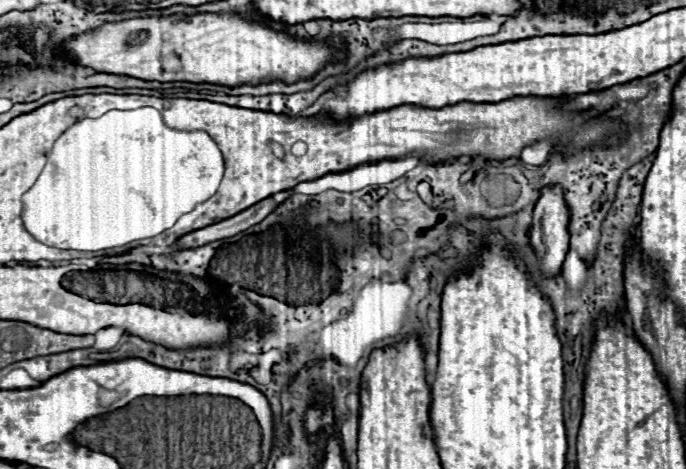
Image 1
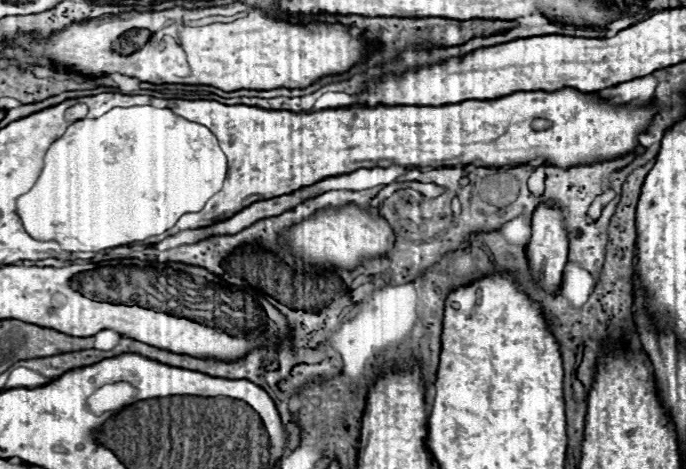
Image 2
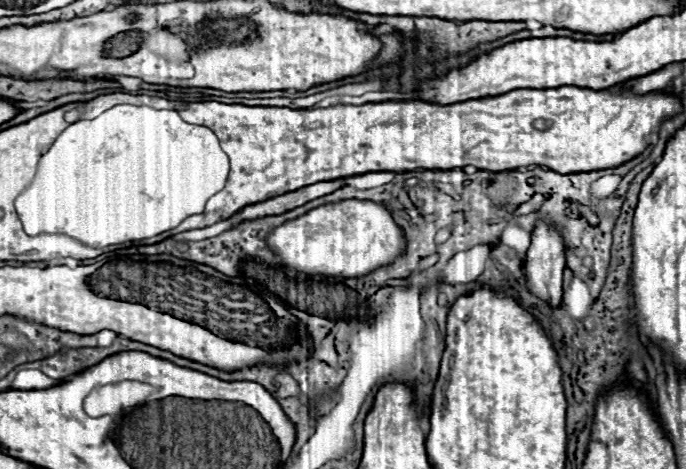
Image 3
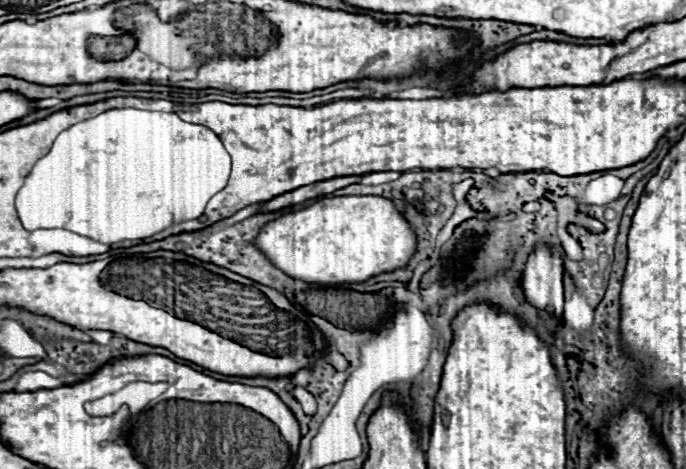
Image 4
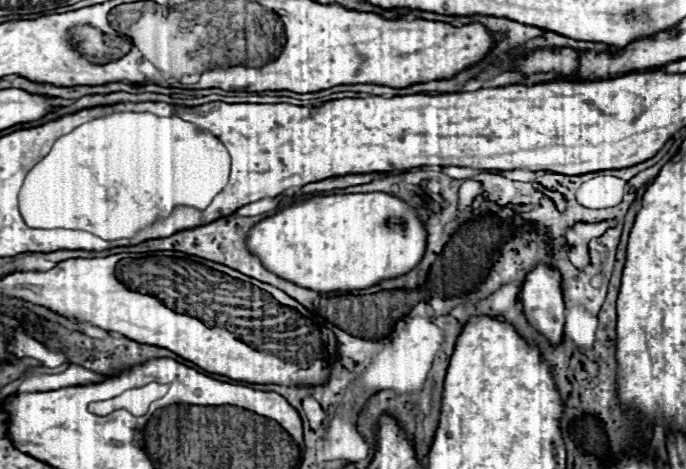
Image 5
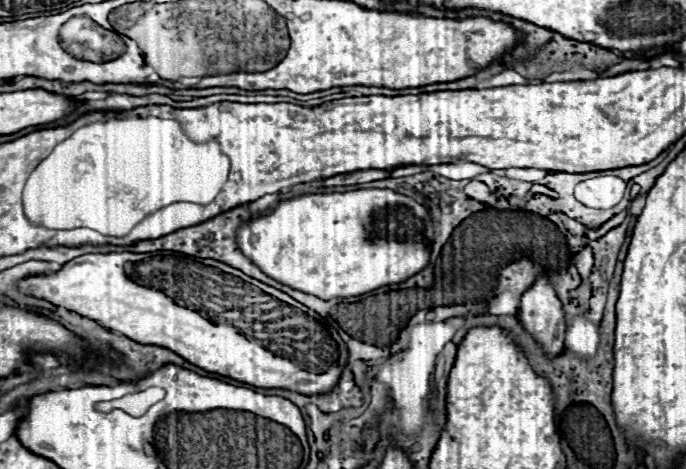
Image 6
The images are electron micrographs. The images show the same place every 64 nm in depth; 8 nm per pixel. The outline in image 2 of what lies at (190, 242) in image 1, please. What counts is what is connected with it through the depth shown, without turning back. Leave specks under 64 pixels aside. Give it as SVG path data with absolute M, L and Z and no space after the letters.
M296 190L284 196L276 196L270 200L262 200L262 202L254 202L250 206L246 206L242 212L234 214L232 218L228 218L222 224L214 224L210 230L210 236L220 236L220 234L236 234L238 230L262 220L262 218L270 218L270 216L278 216L294 206L298 206L304 200L310 200L312 196L316 196L320 192L314 190Z

